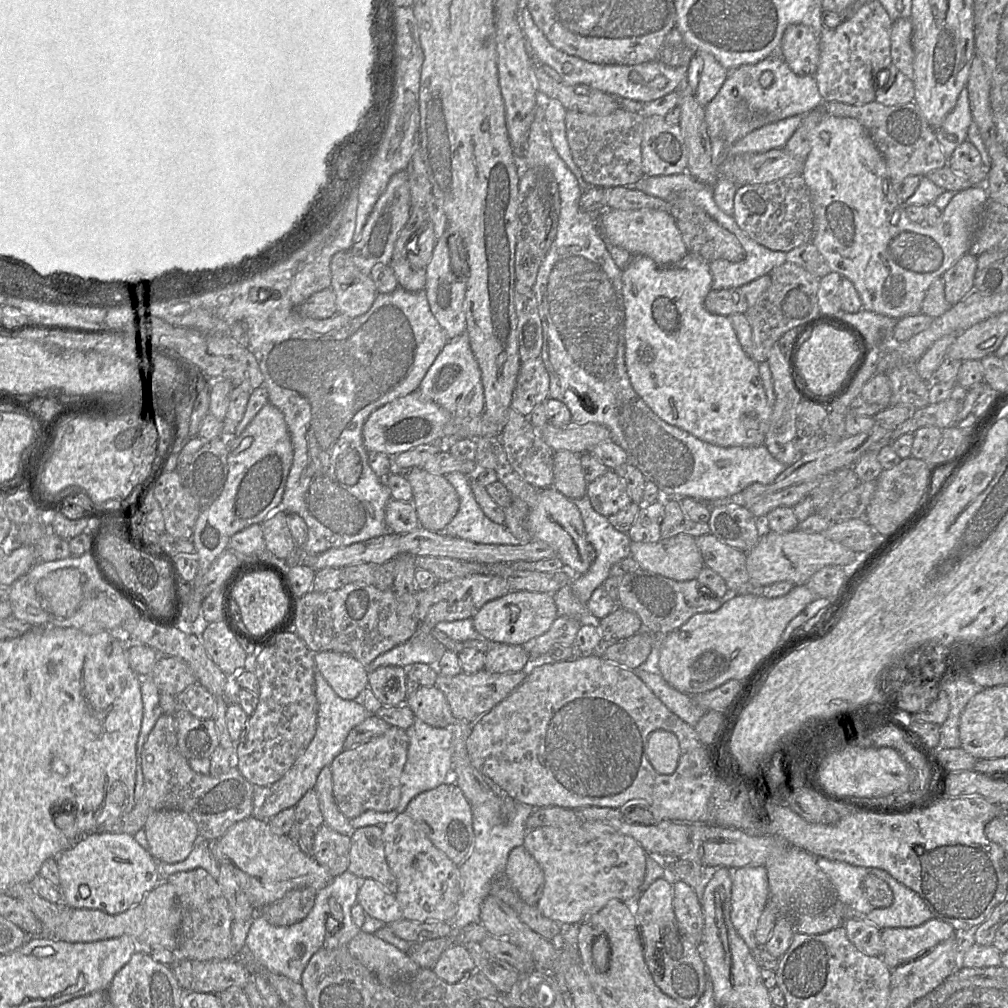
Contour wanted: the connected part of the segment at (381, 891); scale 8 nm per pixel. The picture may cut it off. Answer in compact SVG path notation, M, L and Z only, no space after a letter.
M371 878L361 881L357 902L365 914L381 920L386 925L402 918L395 894L388 892Z

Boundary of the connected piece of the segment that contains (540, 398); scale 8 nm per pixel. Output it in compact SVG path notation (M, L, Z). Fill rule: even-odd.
M541 357L521 362L511 408L529 416L534 407L549 398L549 374Z

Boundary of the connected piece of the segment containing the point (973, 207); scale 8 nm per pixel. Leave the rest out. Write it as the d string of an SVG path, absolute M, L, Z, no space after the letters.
M827 114L811 131L810 145L801 176L810 191L814 212L811 242L832 271L854 284L863 309L895 319L921 313L922 302L931 284L969 252L981 211L990 200L986 184L956 192L942 211L938 224L931 227L925 224L925 219L921 224L909 219L894 192L882 154L858 120Z

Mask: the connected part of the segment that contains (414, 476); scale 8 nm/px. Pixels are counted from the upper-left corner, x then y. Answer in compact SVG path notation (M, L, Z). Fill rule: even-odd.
M422 468L403 471L413 491L419 525L441 532L459 510L460 501L455 488L442 475L431 474Z

